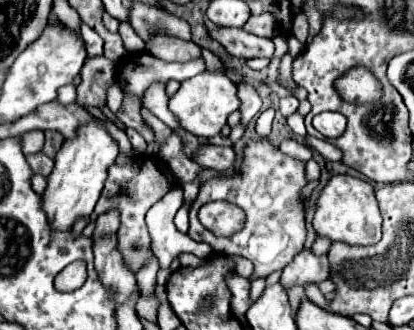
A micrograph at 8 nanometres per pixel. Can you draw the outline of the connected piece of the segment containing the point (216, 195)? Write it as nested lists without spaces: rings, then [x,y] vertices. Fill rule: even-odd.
[[[268,140],[248,142],[244,148],[244,162],[240,174],[234,178],[214,178],[202,186],[198,198],[190,208],[190,230],[188,236],[196,242],[206,242],[210,246],[218,246],[226,252],[236,252],[248,258],[254,264],[254,272],[248,282],[256,278],[266,278],[268,274],[282,270],[292,258],[304,248],[306,226],[304,226],[304,204],[300,202],[300,188],[306,186],[304,178],[304,162],[282,154]],[[226,200],[240,206],[246,212],[246,222],[238,234],[232,236],[214,236],[198,222],[198,208],[206,202]]]

